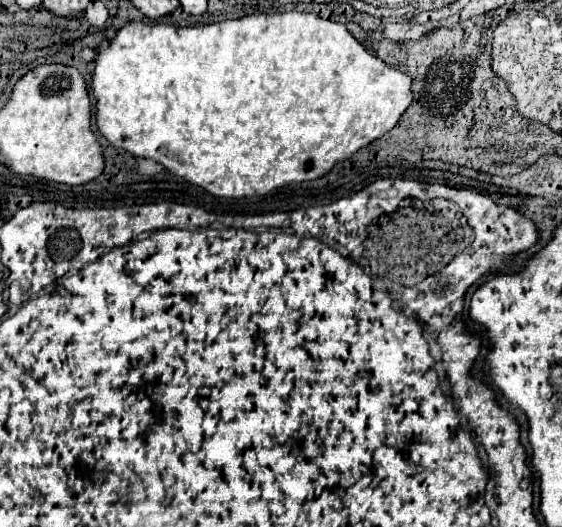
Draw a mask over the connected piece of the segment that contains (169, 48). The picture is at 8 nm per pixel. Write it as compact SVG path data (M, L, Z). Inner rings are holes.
M284 12L284 14L272 14L272 16L264 16L264 14L252 14L252 16L244 16L244 18L238 18L238 20L224 20L224 22L218 22L218 24L204 24L204 26L186 26L186 28L176 28L176 26L170 26L170 24L144 24L144 22L130 22L126 24L122 30L118 30L116 38L108 44L106 50L98 50L98 58L96 58L96 72L94 72L94 96L98 100L96 104L96 124L98 124L98 130L100 134L114 146L114 148L122 148L122 150L128 150L130 154L134 156L140 156L140 158L152 158L156 162L160 162L164 168L168 168L172 174L212 192L214 196L224 196L224 198L244 198L244 196L262 196L262 194L268 194L270 190L274 188L280 188L280 186L286 186L286 184L296 184L296 182L308 182L308 180L316 180L316 178L322 178L326 176L338 162L344 162L348 160L356 148L364 148L368 146L372 140L378 140L382 138L386 132L390 132L400 116L406 112L406 108L412 104L414 100L414 94L412 94L412 78L396 68L390 68L386 66L380 58L372 56L366 52L366 48L346 30L346 26L338 24L338 22L330 22L330 20L324 20L316 14L304 14L304 12Z

